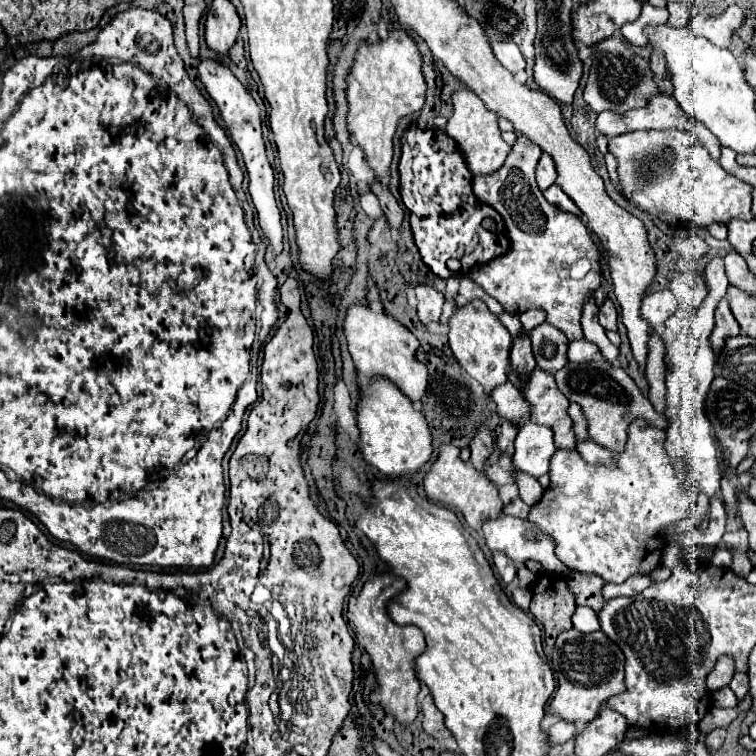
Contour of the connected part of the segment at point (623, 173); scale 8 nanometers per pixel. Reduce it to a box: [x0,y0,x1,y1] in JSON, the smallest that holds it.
[608,131,752,227]

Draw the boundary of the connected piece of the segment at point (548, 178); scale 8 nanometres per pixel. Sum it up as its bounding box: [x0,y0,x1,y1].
[536,153,556,191]

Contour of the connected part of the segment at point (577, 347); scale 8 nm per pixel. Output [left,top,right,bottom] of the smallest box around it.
[568,339,600,363]

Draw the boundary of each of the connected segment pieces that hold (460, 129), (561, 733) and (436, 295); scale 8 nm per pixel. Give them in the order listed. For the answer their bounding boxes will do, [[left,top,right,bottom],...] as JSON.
[[446,89,510,177],[546,721,576,747],[416,285,444,325]]

